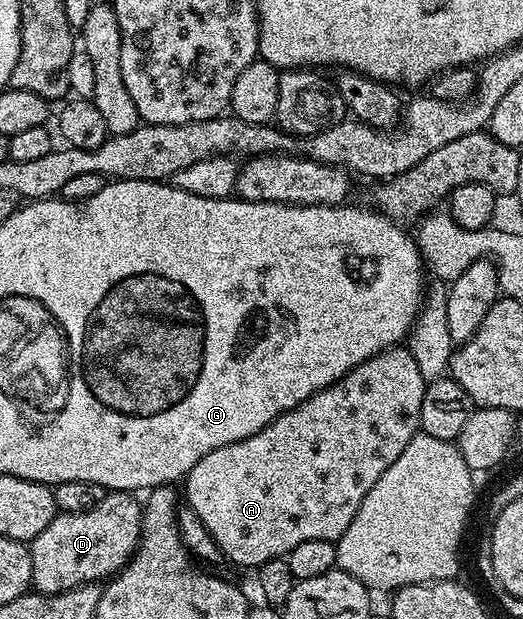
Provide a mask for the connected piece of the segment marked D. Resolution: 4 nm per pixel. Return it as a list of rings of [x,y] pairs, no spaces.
[[[109,491],[94,510],[82,514],[56,515],[30,542],[32,588],[45,596],[65,592],[83,584],[115,577],[140,547],[140,523],[144,517],[141,501],[131,492]]]

